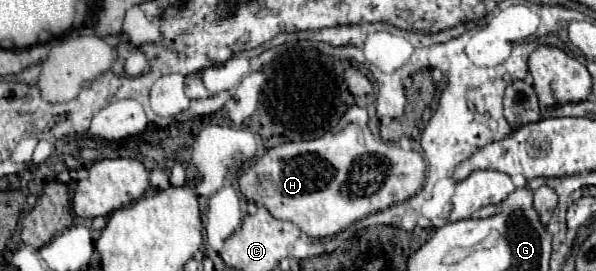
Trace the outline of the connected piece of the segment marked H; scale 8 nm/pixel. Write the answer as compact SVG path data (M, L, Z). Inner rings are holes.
M354 105L344 113L340 123L332 131L326 131L320 139L290 141L268 149L264 157L240 177L242 195L248 201L264 205L274 219L296 223L296 227L300 227L300 231L312 239L332 237L370 213L384 211L400 201L410 199L424 183L426 163L422 155L416 151L406 151L398 143L374 137L368 121L367 111Z

